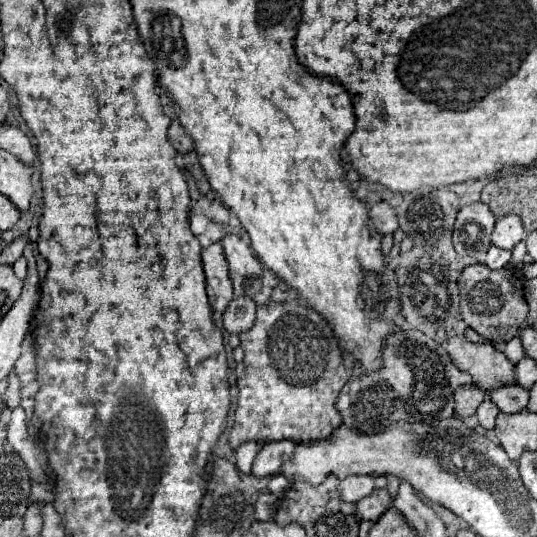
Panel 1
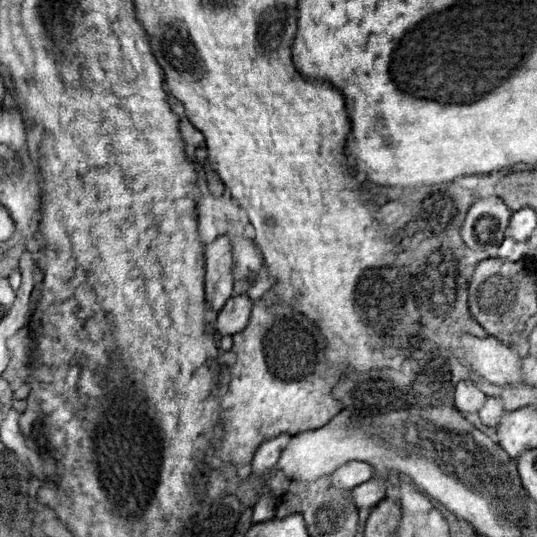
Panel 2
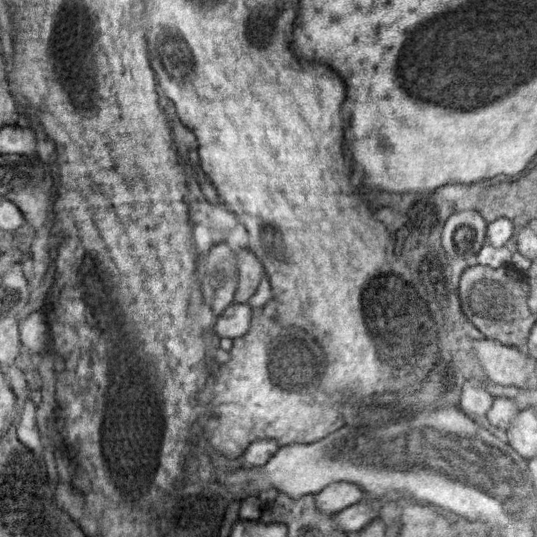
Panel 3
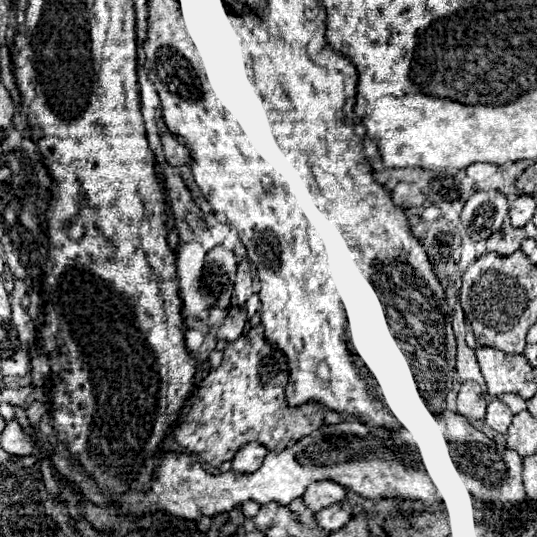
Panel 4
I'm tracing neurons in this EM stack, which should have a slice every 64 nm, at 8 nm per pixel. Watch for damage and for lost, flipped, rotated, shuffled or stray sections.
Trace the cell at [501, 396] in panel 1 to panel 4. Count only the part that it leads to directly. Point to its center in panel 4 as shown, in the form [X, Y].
[536, 406]

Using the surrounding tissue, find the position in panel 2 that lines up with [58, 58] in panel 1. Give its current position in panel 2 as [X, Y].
[51, 36]

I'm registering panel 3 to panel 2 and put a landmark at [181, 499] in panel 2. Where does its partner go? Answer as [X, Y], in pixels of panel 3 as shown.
[176, 480]

